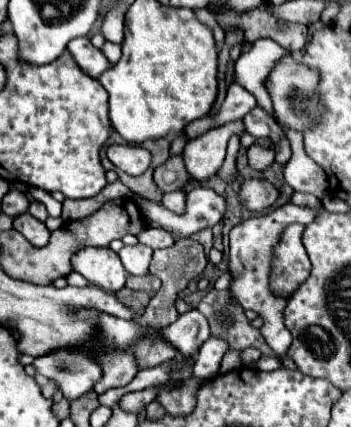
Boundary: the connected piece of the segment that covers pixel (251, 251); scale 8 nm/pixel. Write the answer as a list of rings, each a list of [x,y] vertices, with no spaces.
[[[285,203],[283,207],[261,215],[261,217],[251,217],[241,221],[239,225],[235,225],[231,229],[231,251],[229,251],[229,273],[233,277],[231,285],[229,285],[229,301],[231,303],[239,303],[243,309],[253,309],[255,313],[259,313],[265,319],[263,325],[263,337],[267,337],[269,347],[281,355],[283,365],[287,369],[295,369],[295,365],[285,357],[287,355],[287,347],[291,345],[291,333],[285,327],[285,317],[283,311],[291,299],[291,295],[275,295],[271,291],[271,271],[273,271],[273,261],[275,261],[275,247],[285,231],[285,227],[289,227],[291,223],[301,223],[307,225],[313,219],[313,211],[307,207],[297,207],[293,203]]]

